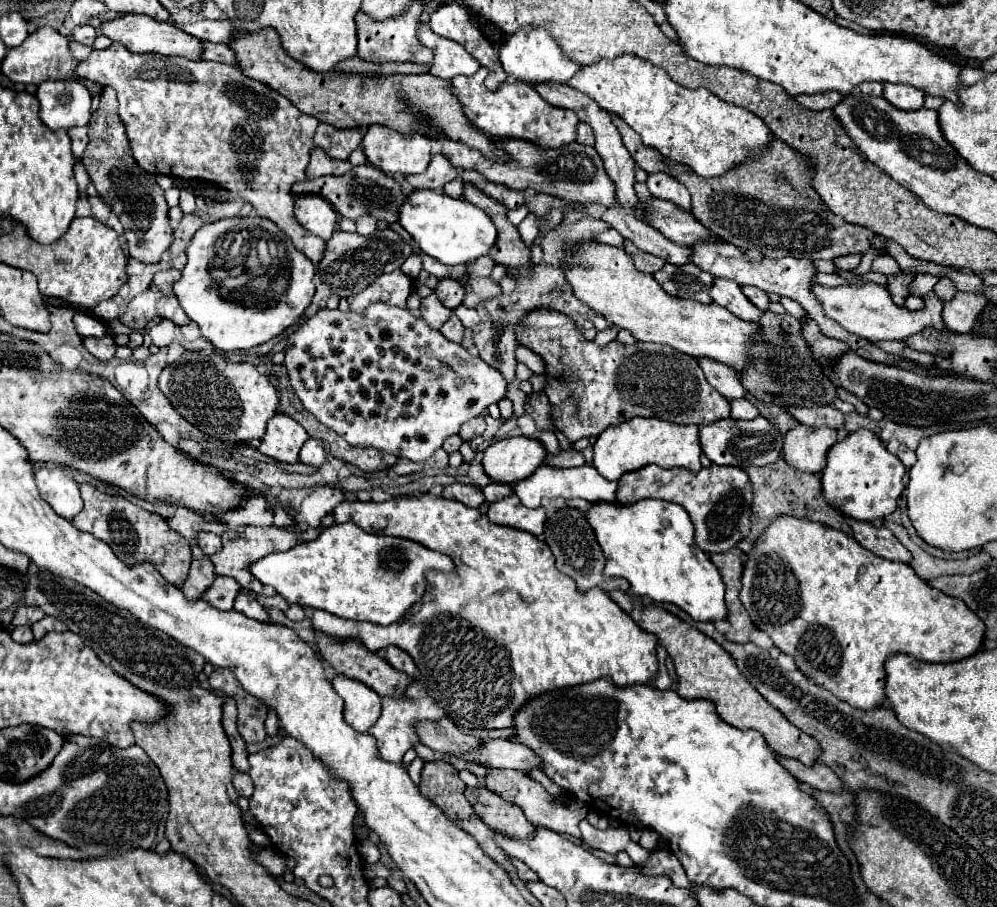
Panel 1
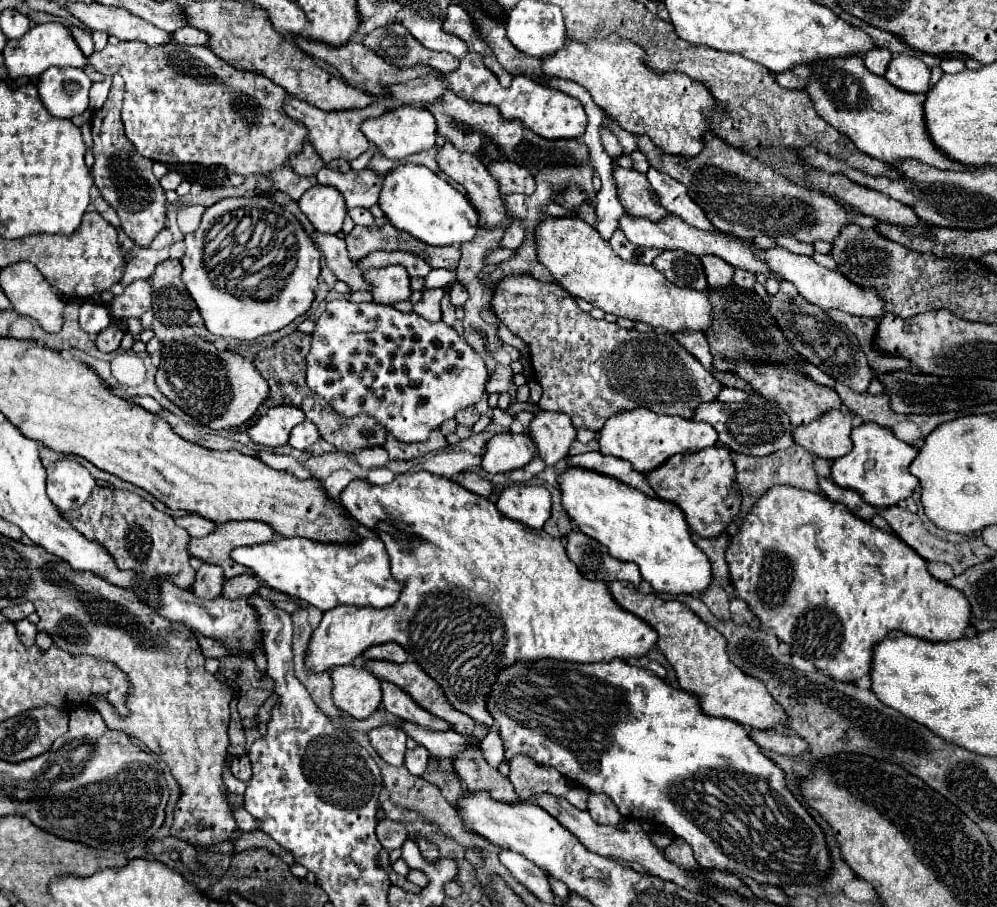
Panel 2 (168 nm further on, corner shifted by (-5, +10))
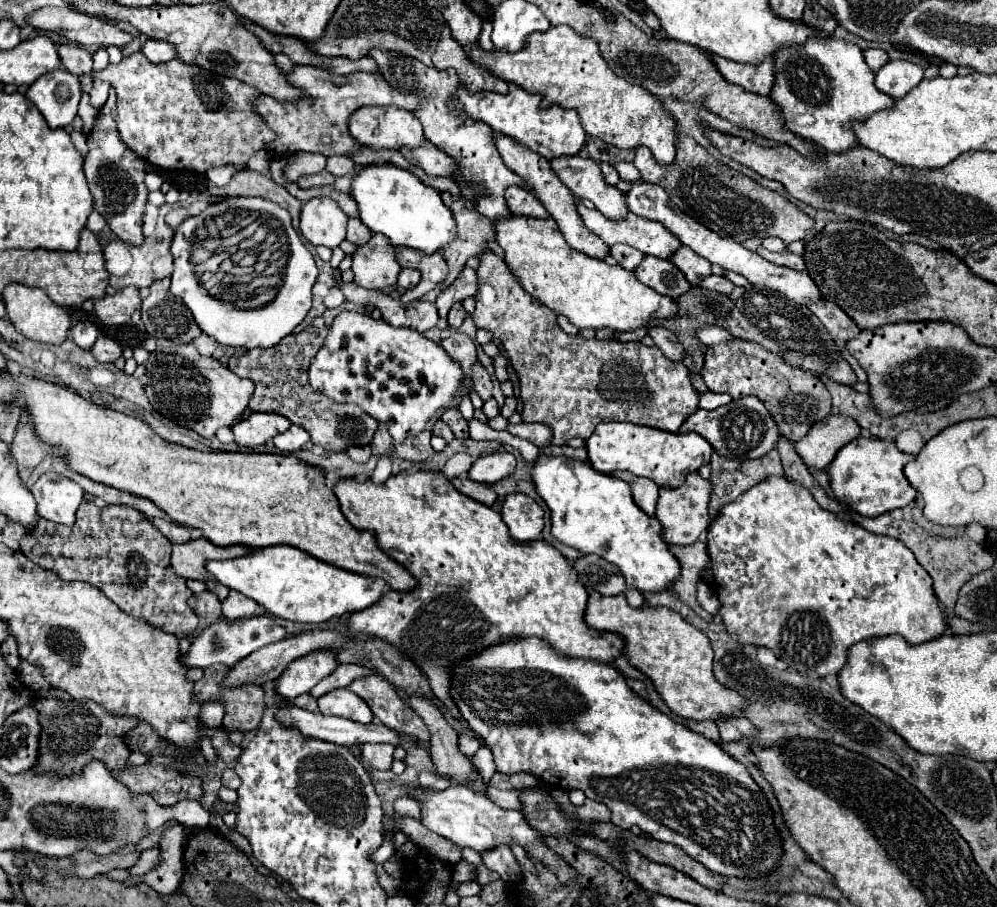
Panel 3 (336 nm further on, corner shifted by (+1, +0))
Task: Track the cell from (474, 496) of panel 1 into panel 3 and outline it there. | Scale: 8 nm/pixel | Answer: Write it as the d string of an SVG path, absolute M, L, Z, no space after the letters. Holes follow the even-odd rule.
M452 479L452 485L454 485L460 493L464 493L464 495L468 495L468 497L472 497L474 501L480 501L480 503L484 503L484 505L492 505L494 499L496 499L496 493L494 493L488 485L476 483L476 481L472 481L472 479Z

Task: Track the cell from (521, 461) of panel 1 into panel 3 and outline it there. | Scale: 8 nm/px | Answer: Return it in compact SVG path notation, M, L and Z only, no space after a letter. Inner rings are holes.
M494 451L490 455L480 457L472 465L468 477L472 481L492 485L492 483L496 483L500 479L506 479L514 469L516 469L516 457L512 453L508 453L508 451Z

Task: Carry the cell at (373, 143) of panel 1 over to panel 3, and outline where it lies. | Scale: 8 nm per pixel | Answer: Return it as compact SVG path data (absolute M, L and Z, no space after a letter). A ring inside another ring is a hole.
M360 107L354 117L350 117L350 135L364 147L374 151L400 151L402 147L416 149L424 143L422 123L416 119L412 111L404 111L398 107Z

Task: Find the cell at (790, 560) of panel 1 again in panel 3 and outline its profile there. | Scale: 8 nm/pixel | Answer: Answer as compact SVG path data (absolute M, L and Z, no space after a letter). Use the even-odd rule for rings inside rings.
M768 477L766 481L754 485L746 493L742 493L736 501L724 505L724 509L718 513L718 517L710 523L706 545L708 545L708 555L710 555L710 569L714 573L714 583L716 583L716 595L722 603L722 621L724 621L728 633L730 635L736 633L736 637L742 645L752 643L752 645L758 645L758 647L772 649L778 659L782 659L788 667L796 669L802 675L806 675L806 673L818 675L818 677L838 675L848 661L850 647L864 641L864 639L898 633L910 645L920 645L920 643L932 641L934 637L940 637L948 629L946 615L940 609L938 599L936 599L934 589L932 589L932 579L928 577L926 569L916 561L914 553L902 541L892 539L892 537L884 537L884 535L874 535L874 533L862 529L860 525L854 525L854 523L848 523L848 521L840 519L832 511L822 509L814 501L814 497L810 495L810 491L806 487L802 487L802 485L798 485L790 479Z

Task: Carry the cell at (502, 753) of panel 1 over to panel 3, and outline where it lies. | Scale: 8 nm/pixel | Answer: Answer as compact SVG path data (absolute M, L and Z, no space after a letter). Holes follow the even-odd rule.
M286 707L278 713L278 721L282 725L290 725L290 727L298 727L306 737L314 737L314 739L322 739L322 741L334 741L340 745L356 745L356 743L390 743L394 747L400 747L404 743L404 737L398 731L388 729L382 723L356 723L350 719L342 719L342 717L326 717L322 713L312 713L300 707Z

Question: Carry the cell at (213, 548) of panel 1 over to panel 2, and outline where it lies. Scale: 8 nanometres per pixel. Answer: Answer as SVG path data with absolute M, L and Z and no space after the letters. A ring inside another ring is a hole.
M184 515L184 517L178 517L176 519L176 525L178 527L184 527L190 537L202 537L202 535L208 535L216 529L214 523L208 523L208 519L200 517L200 515Z

